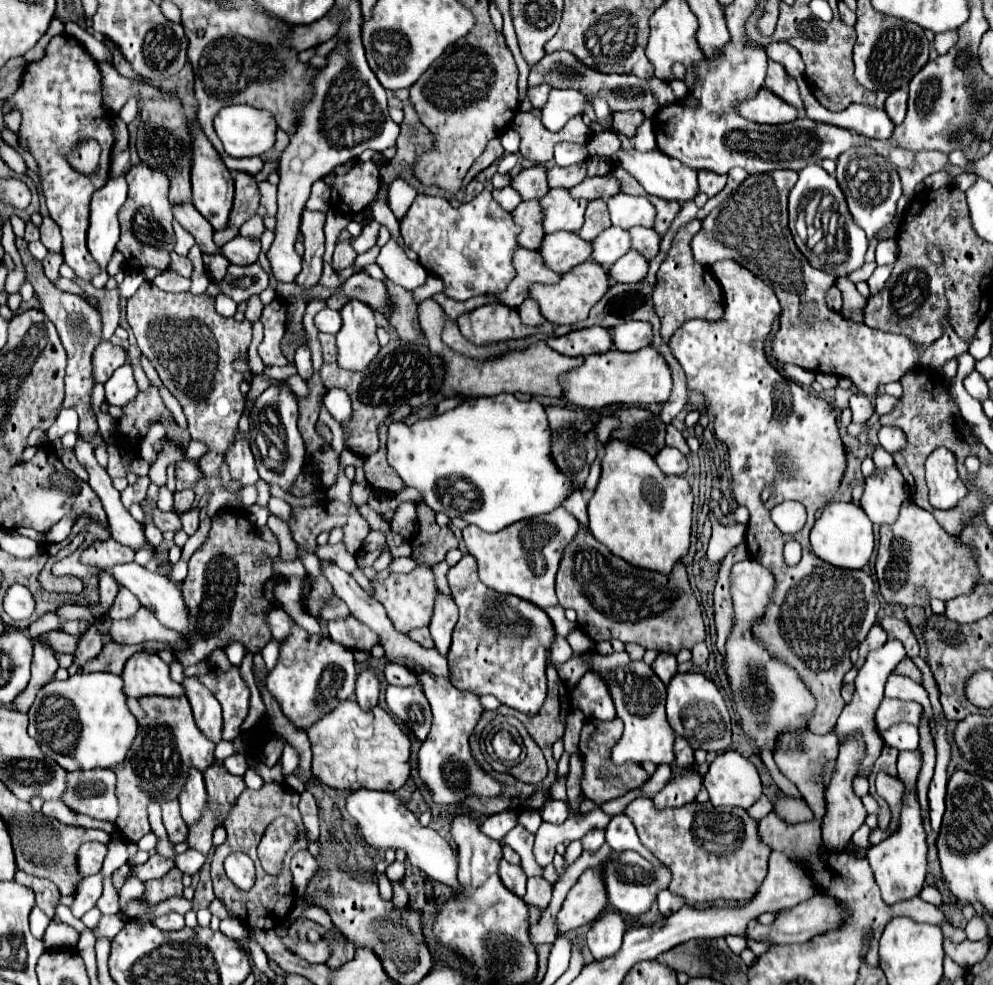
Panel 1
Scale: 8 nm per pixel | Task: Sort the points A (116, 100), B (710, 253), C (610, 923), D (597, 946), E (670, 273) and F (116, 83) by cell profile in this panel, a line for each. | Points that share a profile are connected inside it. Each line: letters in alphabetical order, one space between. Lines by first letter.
A F
B
C D
E

